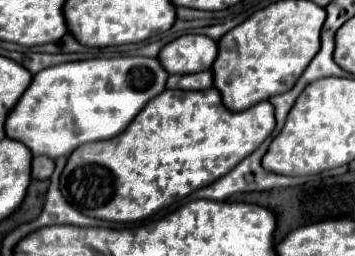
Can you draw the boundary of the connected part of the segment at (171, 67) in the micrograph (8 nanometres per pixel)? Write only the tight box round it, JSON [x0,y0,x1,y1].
[159,34,217,74]

